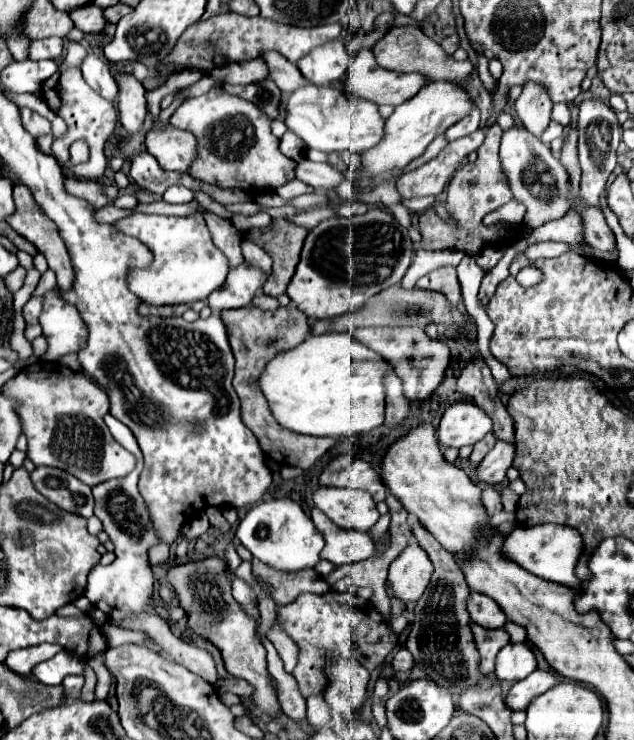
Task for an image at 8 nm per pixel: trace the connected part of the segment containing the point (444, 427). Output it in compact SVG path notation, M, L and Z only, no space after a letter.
M470 401L450 405L436 429L440 447L464 447L478 443L486 433L492 431L492 419Z

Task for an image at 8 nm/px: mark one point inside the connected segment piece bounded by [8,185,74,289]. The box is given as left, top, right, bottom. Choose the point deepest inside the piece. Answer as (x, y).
(28, 221)

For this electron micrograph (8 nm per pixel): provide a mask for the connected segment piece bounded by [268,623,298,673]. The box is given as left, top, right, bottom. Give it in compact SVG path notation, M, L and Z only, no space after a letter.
M274 623L274 629L270 631L268 639L274 643L278 655L282 657L286 673L292 673L294 667L296 667L296 659L298 659L298 647L296 647L296 643L282 631L280 623Z

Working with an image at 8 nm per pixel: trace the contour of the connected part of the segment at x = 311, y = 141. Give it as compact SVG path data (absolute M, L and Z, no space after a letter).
M300 87L286 99L286 119L284 125L288 131L298 135L308 149L318 151L342 151L362 153L374 147L384 133L384 119L378 113L378 107L370 101L360 101L354 105L346 95L334 87Z

